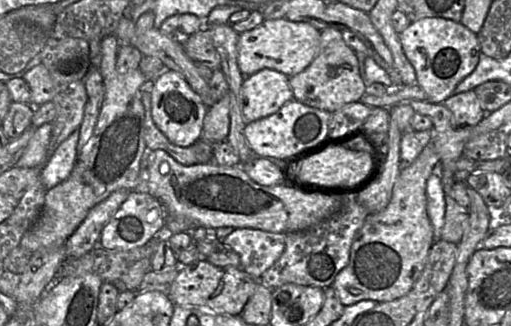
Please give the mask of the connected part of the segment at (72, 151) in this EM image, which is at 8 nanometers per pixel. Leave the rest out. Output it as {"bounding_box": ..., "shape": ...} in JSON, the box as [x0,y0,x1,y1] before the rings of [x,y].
{"bounding_box":[40,128,79,190],"shape":[[[79,128],[55,149],[43,165],[40,179],[47,190],[63,182],[71,174],[77,157],[78,138]]]}

